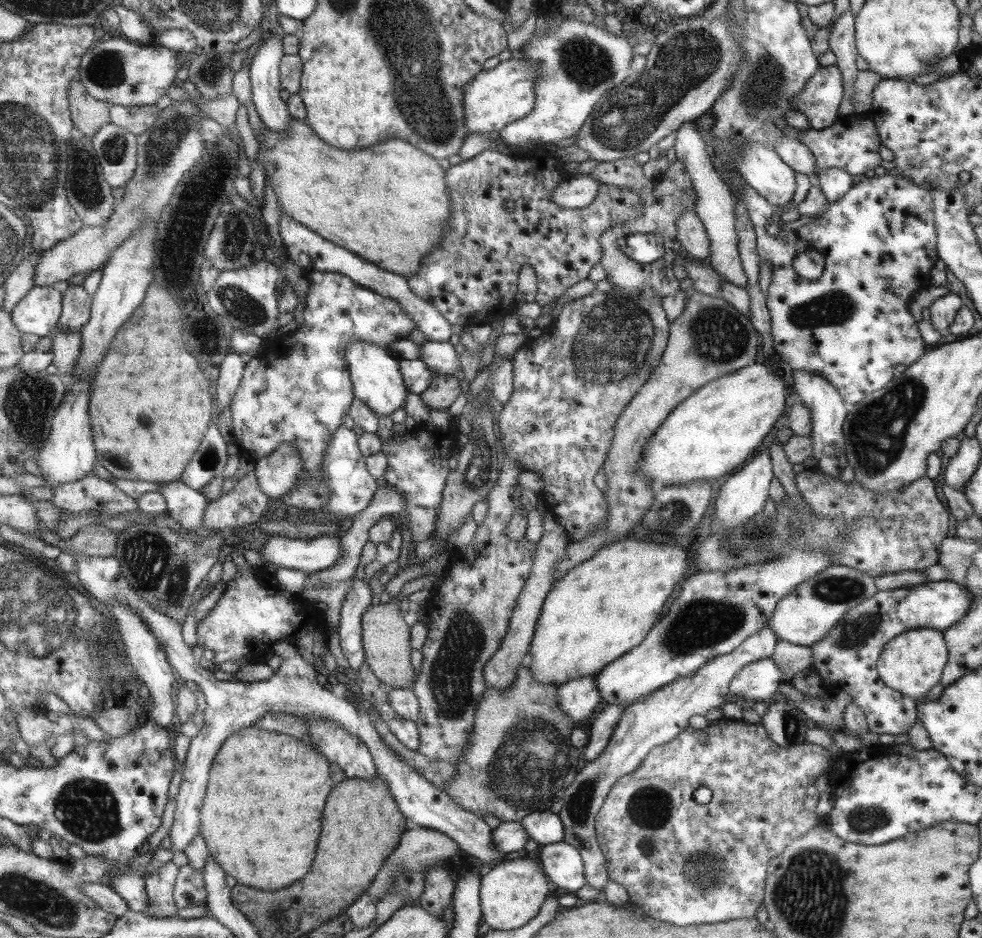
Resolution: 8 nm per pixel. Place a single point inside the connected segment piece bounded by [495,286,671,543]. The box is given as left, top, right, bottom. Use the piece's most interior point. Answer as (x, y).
(569, 386)

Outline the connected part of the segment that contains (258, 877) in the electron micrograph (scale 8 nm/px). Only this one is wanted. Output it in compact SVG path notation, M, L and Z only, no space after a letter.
M257 727L236 730L225 739L225 742L222 742L221 748L213 758L208 772L206 792L199 809L198 832L206 844L208 855L212 857L225 874L235 878L237 884L245 884L245 886L253 886L253 888L261 888L261 890L283 888L283 886L299 880L303 874L307 874L307 870L311 866L311 860L315 856L315 844L317 844L317 836L319 836L319 828L321 828L319 826L321 810L323 810L325 798L329 796L329 790L333 786L331 776L329 776L329 763L325 760L325 756L319 751L315 752L306 741L285 733L276 733Z

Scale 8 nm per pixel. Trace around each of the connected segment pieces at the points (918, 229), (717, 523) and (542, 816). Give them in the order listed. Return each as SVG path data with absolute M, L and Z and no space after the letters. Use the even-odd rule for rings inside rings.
M873 176L873 178L864 178L854 184L839 200L829 203L824 208L824 211L815 217L807 224L800 226L795 235L797 236L795 243L788 251L783 247L783 240L781 237L767 235L765 229L757 228L757 256L759 256L760 264L767 264L770 268L771 278L766 292L766 305L770 317L771 334L774 342L774 351L776 352L776 360L780 365L787 367L788 371L792 369L804 370L822 379L827 380L829 384L835 387L835 390L842 396L843 402L846 405L852 406L859 403L861 399L865 398L870 392L883 388L894 375L894 368L897 364L909 366L923 355L923 340L917 334L917 326L915 326L915 319L909 314L909 302L913 300L915 294L919 290L923 290L931 285L929 280L929 270L933 268L933 264L937 262L935 256L935 214L932 212L932 197L929 193L917 184L911 181L895 176ZM804 250L814 250L824 258L824 269L821 276L809 282L796 274L792 267L792 260L795 255L794 252L803 252Z
M763 448L757 452L753 460L747 461L737 472L723 479L714 502L712 526L715 532L719 530L733 530L745 524L749 518L757 516L764 508L768 498L769 481L772 475L772 461L770 454Z
M549 810L532 812L524 816L524 818L520 820L520 823L527 833L528 840L534 840L536 844L548 845L562 841L564 835L562 820L558 817L558 814L551 813Z

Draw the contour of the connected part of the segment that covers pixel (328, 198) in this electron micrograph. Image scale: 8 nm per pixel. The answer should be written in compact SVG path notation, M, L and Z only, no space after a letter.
M291 117L285 130L279 132L264 126L261 134L263 140L258 142L255 163L263 169L280 210L325 240L357 252L358 257L365 256L371 264L389 268L389 272L406 279L415 277L421 259L437 244L441 224L448 215L445 172L437 160L415 145L395 138L355 150L335 148L321 140L306 122Z

